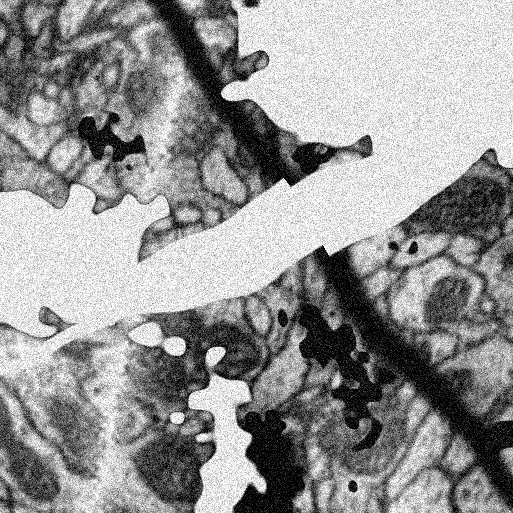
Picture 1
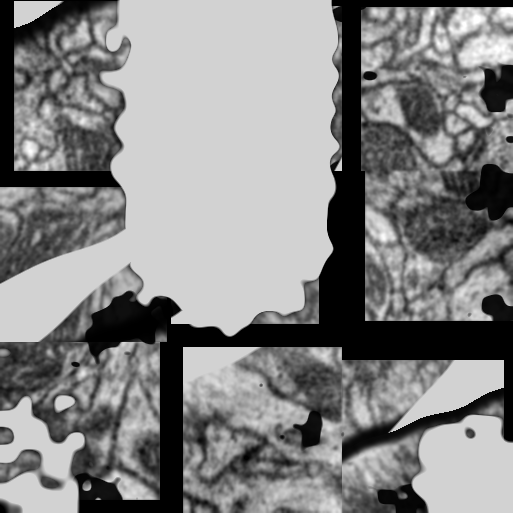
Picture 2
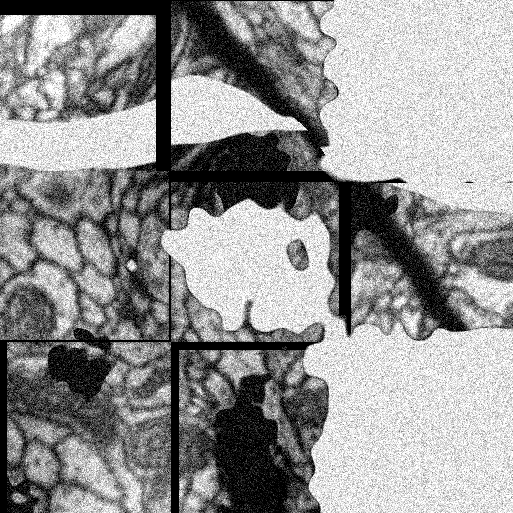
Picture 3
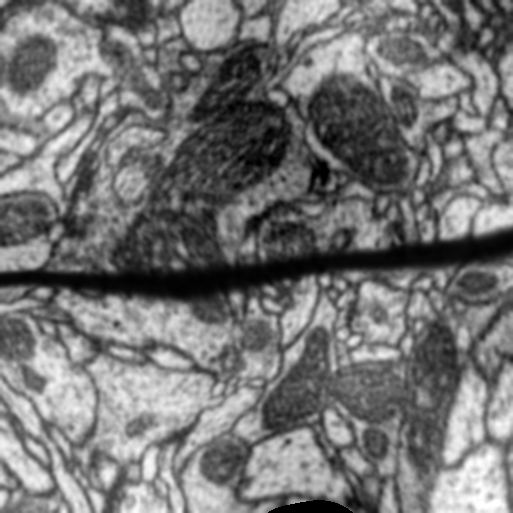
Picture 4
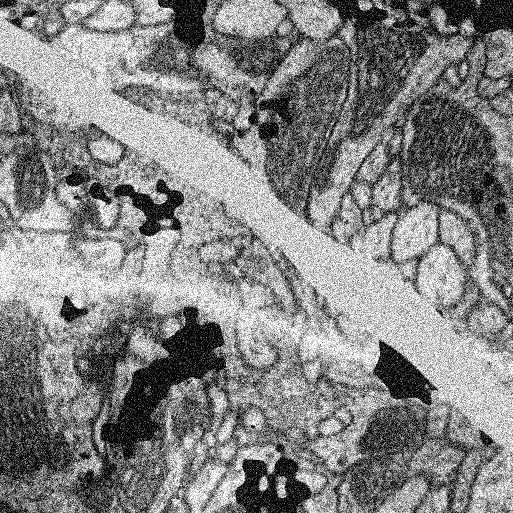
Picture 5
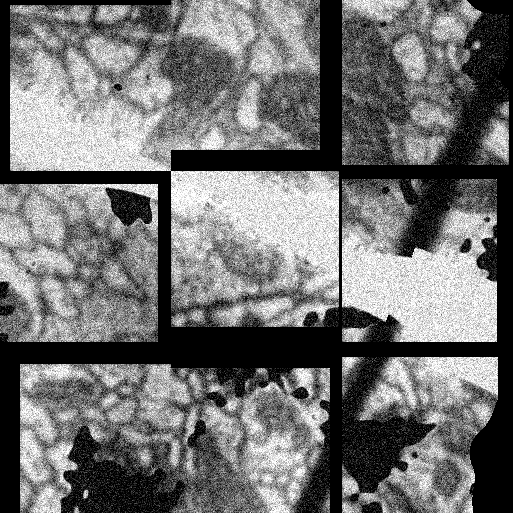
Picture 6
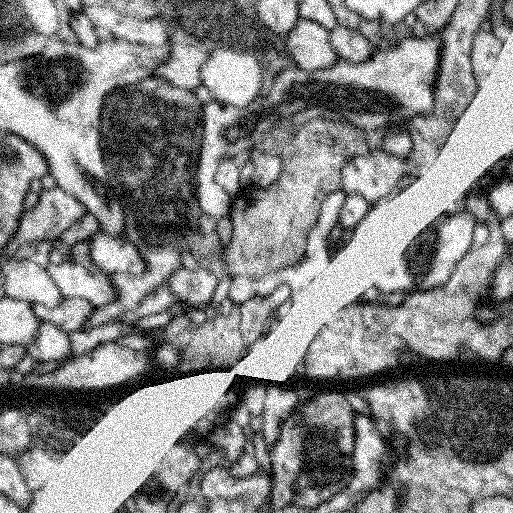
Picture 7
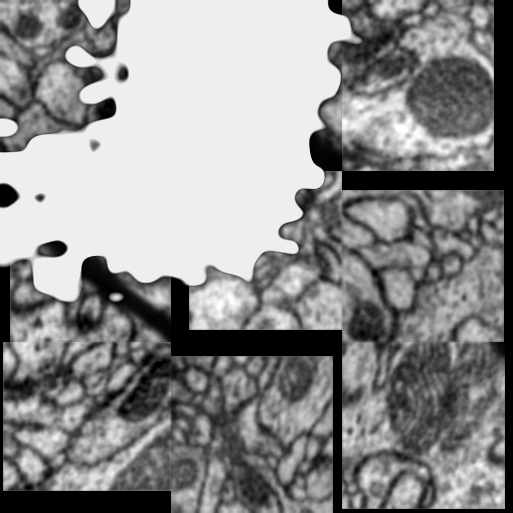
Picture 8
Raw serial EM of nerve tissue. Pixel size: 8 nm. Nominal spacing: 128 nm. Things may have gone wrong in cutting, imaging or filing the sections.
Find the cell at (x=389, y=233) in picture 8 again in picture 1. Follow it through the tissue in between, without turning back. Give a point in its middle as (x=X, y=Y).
(x=373, y=250)

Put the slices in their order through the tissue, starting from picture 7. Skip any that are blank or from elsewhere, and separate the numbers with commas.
7, 5, 2, 1, 3, 4, 6, 8

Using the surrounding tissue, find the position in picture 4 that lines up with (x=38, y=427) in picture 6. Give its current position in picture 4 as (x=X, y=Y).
(x=503, y=332)

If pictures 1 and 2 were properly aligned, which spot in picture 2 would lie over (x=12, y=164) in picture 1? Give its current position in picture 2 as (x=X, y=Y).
(x=412, y=157)

